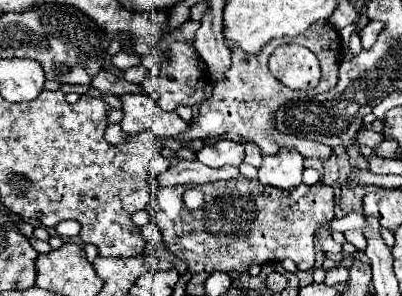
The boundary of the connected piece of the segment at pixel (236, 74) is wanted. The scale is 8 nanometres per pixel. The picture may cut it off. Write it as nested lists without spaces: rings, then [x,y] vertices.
[[[273,39],[271,43],[263,45],[263,51],[259,51],[259,55],[247,55],[247,51],[235,51],[235,47],[231,47],[233,63],[227,71],[227,79],[221,83],[215,83],[211,99],[201,103],[199,115],[193,121],[193,125],[175,139],[181,141],[181,139],[199,139],[199,137],[233,133],[233,135],[239,135],[241,141],[245,143],[257,143],[263,155],[277,155],[279,149],[285,147],[285,149],[299,151],[305,159],[323,159],[323,161],[329,159],[333,155],[331,147],[311,139],[297,137],[297,135],[281,133],[275,127],[275,111],[281,107],[283,99],[293,99],[297,95],[297,91],[283,87],[283,83],[279,83],[279,79],[275,79],[271,71],[267,69],[267,59],[271,51],[285,41],[287,39]]]

